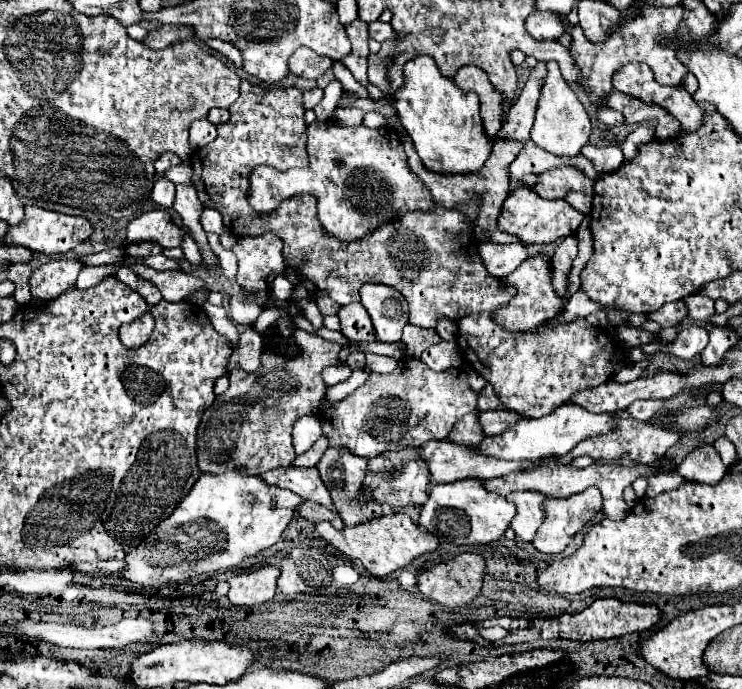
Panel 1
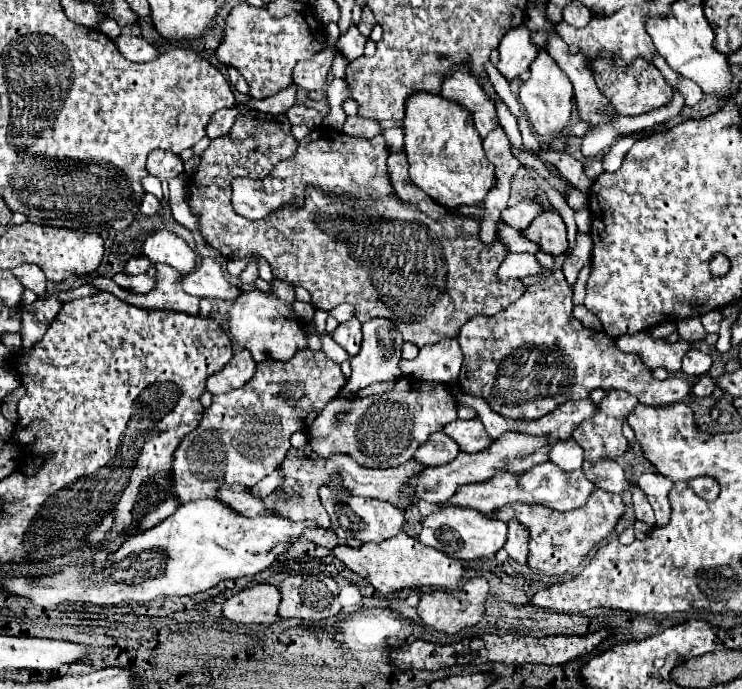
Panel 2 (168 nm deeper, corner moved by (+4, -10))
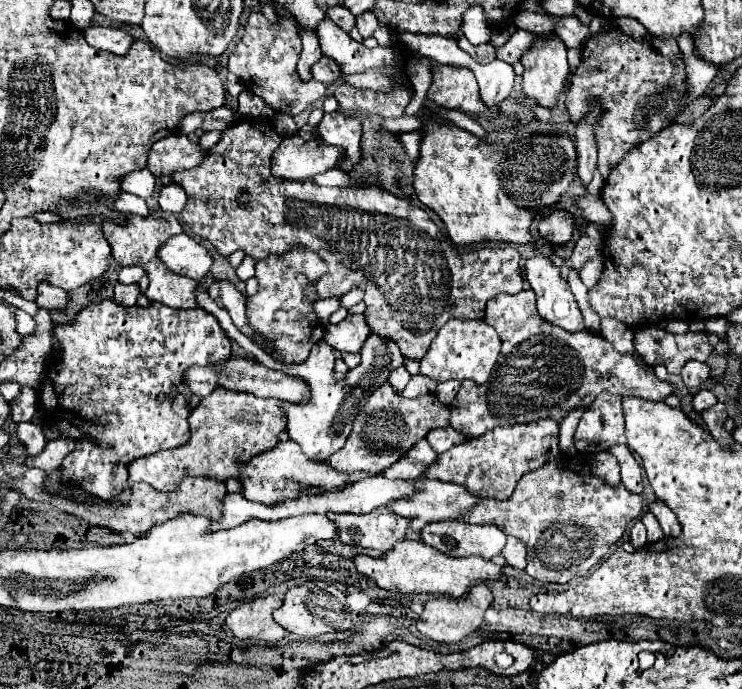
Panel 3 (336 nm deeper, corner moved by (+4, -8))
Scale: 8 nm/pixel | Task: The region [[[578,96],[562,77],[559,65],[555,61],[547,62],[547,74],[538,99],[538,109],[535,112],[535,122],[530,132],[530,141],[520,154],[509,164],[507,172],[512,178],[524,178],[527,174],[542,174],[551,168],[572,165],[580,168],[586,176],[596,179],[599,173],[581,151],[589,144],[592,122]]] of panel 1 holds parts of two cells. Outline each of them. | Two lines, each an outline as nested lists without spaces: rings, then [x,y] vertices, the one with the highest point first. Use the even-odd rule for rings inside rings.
[[[555,61],[547,62],[547,74],[538,99],[538,109],[535,112],[535,122],[532,125],[530,138],[538,148],[554,157],[579,156],[583,146],[589,144],[592,122],[578,96],[562,77],[559,65]]]
[[[532,140],[527,143],[520,151],[520,154],[516,157],[512,163],[509,164],[507,172],[512,178],[524,178],[527,174],[542,174],[551,168],[556,168],[564,165],[572,165],[580,168],[586,176],[596,179],[599,173],[585,156],[579,154],[579,156],[567,157],[554,157],[548,152],[542,151]]]

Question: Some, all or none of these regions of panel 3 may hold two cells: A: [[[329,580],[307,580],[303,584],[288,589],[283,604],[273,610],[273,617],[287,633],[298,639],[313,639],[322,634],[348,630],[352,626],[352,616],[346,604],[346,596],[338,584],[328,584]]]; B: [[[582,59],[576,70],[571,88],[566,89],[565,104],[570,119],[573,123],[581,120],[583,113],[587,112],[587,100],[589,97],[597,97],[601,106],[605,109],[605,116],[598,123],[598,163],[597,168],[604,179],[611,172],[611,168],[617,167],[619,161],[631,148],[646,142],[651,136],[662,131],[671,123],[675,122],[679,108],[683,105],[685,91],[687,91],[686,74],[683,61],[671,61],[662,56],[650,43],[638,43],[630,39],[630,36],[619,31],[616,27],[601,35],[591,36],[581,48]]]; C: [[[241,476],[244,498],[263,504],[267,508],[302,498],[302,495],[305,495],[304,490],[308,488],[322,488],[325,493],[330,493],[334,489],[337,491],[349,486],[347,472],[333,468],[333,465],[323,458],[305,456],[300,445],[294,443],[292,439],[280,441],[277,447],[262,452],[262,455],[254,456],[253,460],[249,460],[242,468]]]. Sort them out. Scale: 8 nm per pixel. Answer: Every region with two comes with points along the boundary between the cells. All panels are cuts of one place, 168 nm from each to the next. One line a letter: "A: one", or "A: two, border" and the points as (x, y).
A: one
B: one
C: one

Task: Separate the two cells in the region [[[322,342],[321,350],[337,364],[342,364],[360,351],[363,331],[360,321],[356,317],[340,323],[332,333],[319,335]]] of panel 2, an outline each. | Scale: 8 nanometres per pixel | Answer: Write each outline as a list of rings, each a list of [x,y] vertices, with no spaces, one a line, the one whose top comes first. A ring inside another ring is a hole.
[[[356,317],[340,323],[334,332],[329,333],[332,340],[342,346],[351,357],[357,356],[360,351],[363,331],[360,321]]]
[[[324,333],[319,335],[319,339],[322,342],[321,350],[327,354],[330,359],[334,360],[337,364],[342,364],[342,362],[346,362],[347,360],[351,361],[351,356],[334,340],[329,336],[329,333]]]

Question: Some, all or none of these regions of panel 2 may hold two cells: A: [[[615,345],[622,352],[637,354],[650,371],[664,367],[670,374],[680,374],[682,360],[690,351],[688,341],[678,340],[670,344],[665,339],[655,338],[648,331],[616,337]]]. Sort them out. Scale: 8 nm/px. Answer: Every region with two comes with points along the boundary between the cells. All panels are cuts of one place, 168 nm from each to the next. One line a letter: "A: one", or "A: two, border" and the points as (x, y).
A: one

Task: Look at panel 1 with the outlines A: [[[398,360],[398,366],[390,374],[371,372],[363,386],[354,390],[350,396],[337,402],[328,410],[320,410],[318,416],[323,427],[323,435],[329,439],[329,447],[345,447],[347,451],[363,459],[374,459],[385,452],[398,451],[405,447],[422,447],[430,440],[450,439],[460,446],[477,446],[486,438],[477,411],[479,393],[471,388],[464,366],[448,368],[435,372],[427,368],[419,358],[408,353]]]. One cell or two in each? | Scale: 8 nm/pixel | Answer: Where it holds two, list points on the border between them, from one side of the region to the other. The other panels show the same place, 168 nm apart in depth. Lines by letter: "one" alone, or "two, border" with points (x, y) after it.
A: two, border (476, 411), (473, 410), (466, 413), (446, 434), (447, 437)

